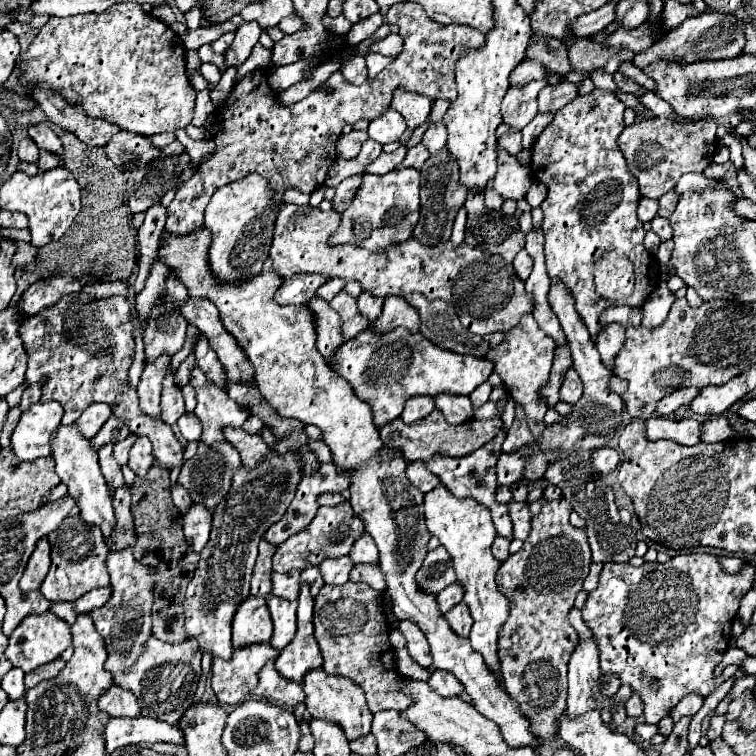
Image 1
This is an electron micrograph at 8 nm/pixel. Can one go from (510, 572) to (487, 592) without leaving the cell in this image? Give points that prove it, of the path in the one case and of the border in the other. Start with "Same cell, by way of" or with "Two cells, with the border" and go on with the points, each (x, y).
Two cells, with the border (500, 671), (497, 641), (499, 631), (502, 631), (510, 611), (509, 600), (499, 591), (496, 584), (496, 574), (502, 564)

